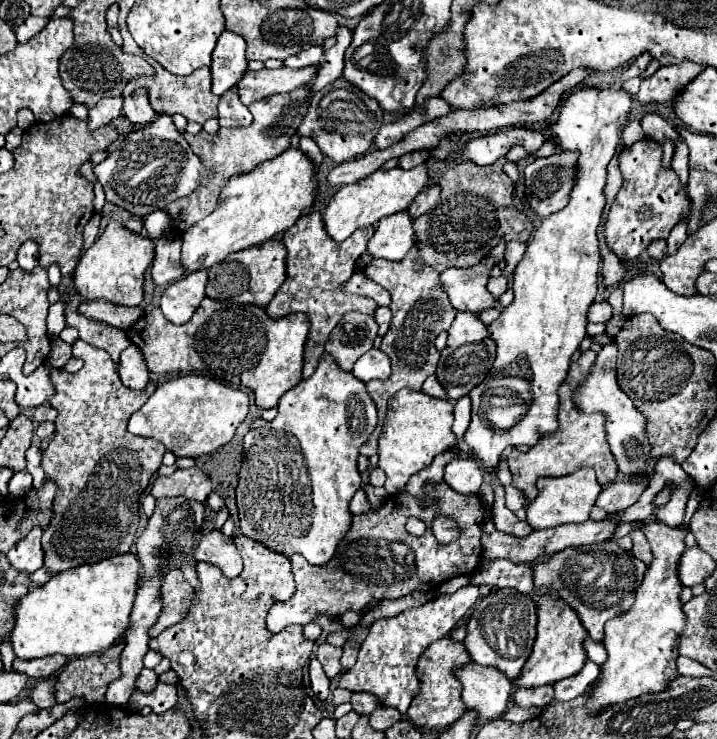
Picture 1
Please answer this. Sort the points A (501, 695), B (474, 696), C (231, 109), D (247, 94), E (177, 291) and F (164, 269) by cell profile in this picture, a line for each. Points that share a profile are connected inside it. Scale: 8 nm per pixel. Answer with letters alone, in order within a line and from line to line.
A B
C
D
E
F

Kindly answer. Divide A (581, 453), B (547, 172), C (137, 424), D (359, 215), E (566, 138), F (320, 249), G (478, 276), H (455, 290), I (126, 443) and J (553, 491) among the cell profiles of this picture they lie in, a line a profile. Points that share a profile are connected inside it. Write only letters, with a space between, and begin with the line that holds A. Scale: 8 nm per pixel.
A
B
C
D
E
F
G H
I
J

